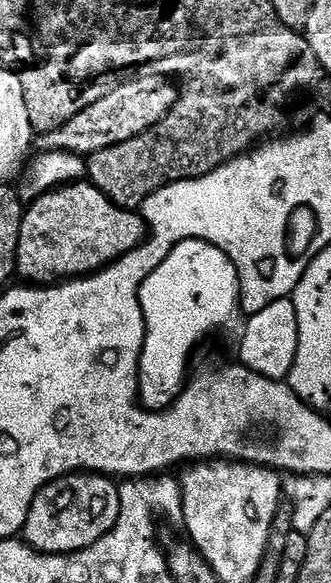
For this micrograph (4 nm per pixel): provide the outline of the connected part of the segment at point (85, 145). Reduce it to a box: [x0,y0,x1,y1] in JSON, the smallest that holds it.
[36,77,179,158]

